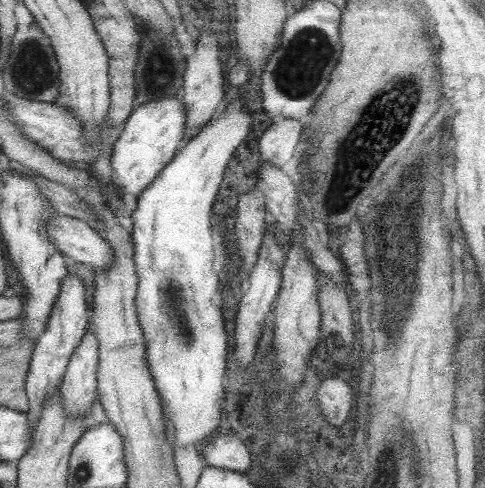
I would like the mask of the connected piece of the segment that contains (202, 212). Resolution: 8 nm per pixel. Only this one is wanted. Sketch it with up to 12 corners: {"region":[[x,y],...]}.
{"region":[[243,95],[136,196],[143,357],[173,447],[218,433],[209,213]]}

